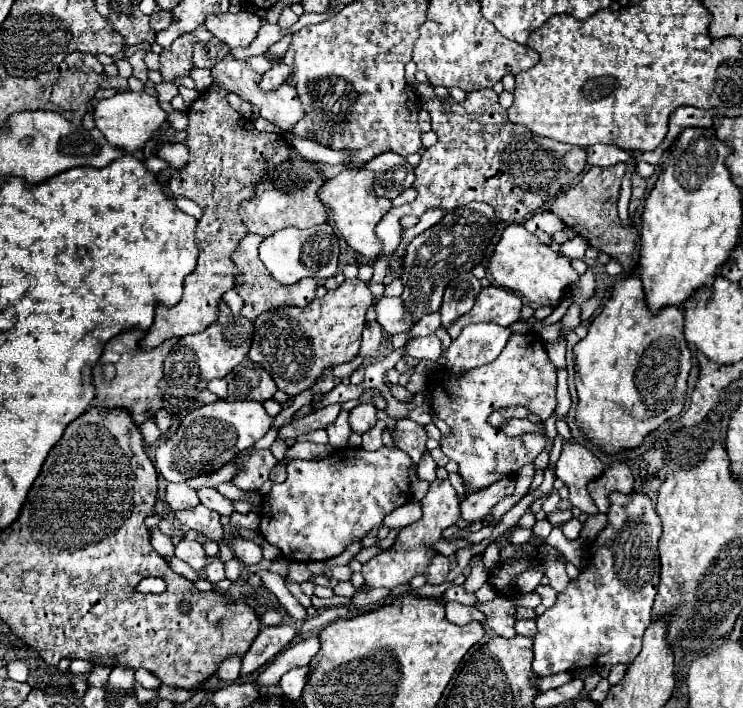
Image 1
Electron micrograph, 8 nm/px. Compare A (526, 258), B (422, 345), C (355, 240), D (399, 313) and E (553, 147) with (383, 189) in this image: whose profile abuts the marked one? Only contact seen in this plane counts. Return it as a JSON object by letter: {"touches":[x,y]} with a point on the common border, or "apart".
{"A":"apart","B":"apart","C":{"touches":[373,186]},"D":"apart","E":{"touches":[414,175]}}

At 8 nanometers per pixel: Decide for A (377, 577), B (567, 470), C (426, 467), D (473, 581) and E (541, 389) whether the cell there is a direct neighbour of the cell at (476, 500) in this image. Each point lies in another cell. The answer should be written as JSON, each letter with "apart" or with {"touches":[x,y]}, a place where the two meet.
{"A":{"touches":[460,509]},"B":"apart","C":"apart","D":"apart","E":{"touches":[491,484]}}

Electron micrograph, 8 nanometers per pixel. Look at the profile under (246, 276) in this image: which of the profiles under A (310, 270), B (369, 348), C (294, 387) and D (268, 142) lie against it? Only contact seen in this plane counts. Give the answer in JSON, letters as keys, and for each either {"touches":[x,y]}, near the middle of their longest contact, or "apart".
{"A":{"touches":[275,278]},"B":"apart","C":{"touches":[286,305]},"D":{"touches":[233,260]}}

